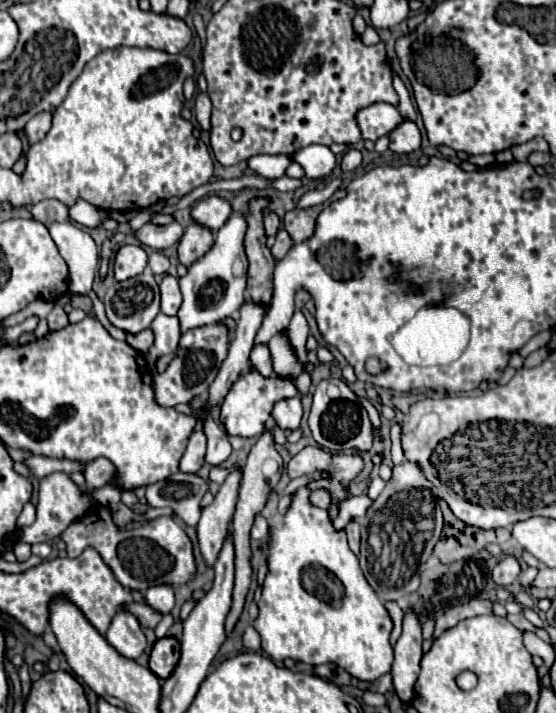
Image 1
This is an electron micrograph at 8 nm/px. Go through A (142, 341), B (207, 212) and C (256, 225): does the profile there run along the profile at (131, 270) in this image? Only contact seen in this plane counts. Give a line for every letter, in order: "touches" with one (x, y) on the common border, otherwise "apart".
A: apart
B: apart
C: apart

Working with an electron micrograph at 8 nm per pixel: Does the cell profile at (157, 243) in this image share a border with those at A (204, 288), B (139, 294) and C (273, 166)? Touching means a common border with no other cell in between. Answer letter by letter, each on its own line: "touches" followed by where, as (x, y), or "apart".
A: apart
B: apart
C: apart

